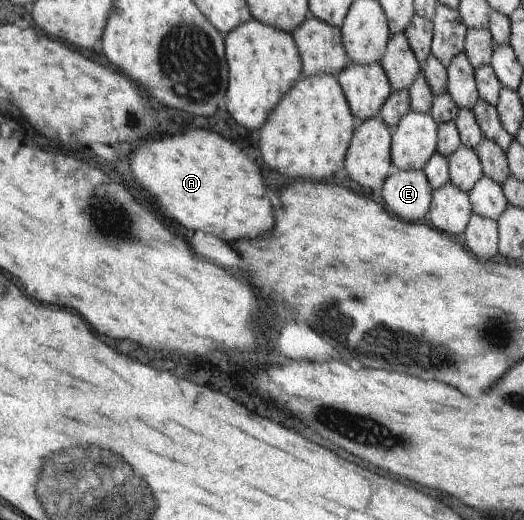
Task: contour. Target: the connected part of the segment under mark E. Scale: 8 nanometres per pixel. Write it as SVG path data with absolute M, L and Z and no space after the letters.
M394 168L382 186L382 198L387 206L406 221L425 221L432 205L434 189L425 171Z

